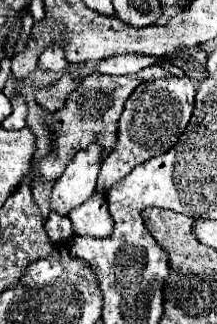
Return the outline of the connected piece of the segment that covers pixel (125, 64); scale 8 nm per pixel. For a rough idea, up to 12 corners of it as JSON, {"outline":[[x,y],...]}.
{"outline":[[118,55],[100,61],[98,73],[126,75],[136,73],[160,57],[146,55]]}

